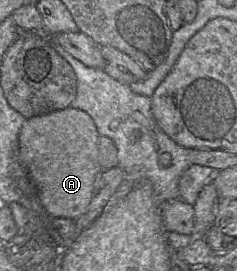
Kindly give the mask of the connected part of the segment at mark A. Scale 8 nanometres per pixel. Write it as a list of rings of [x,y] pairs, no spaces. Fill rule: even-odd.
[[[67,107],[25,121],[18,136],[18,159],[27,169],[34,183],[40,204],[52,217],[76,220],[84,214],[91,202],[94,184],[101,172],[99,163],[99,133],[91,116],[83,110]]]

